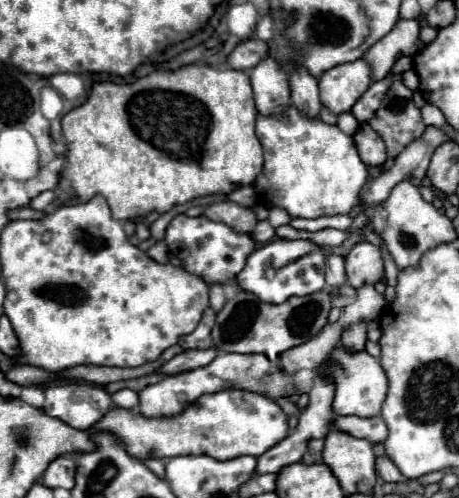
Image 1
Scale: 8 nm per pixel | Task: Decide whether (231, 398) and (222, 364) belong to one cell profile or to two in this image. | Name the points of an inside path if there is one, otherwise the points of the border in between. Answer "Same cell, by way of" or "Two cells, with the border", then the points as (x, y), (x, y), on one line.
Two cells, with the border (180, 415), (189, 405), (195, 403), (201, 395), (218, 393), (228, 388), (246, 389), (247, 391), (266, 395), (275, 400), (284, 412)

